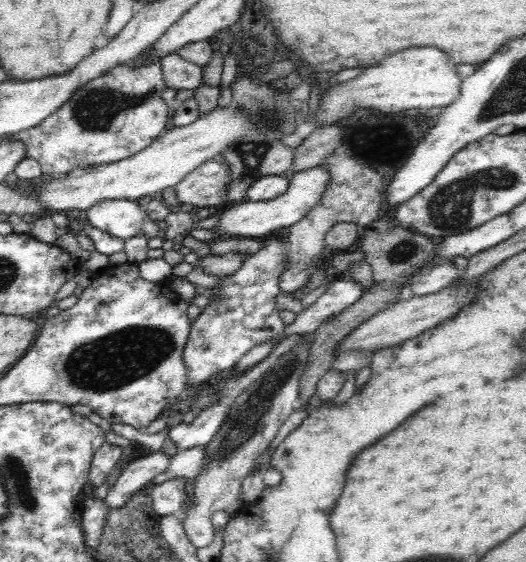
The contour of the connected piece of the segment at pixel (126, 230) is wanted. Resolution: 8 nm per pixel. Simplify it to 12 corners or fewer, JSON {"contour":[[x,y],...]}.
{"contour":[[126,198],[92,206],[89,226],[126,240],[141,234],[144,208]]}

